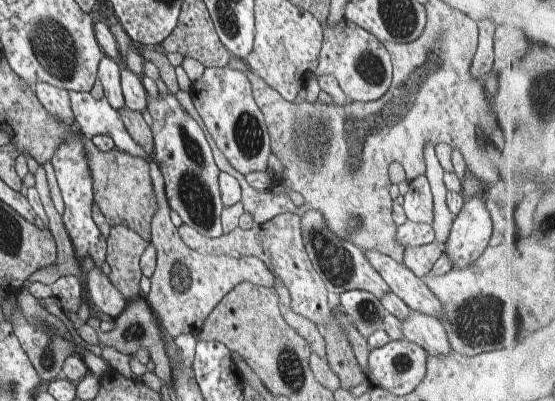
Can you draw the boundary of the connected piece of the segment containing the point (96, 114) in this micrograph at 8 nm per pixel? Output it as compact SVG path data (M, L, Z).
M70 91L69 98L75 120L82 134L90 139L96 135L110 137L116 148L123 153L154 161L126 130L119 112L106 98L96 99L90 93Z

